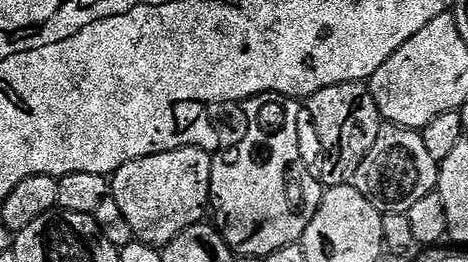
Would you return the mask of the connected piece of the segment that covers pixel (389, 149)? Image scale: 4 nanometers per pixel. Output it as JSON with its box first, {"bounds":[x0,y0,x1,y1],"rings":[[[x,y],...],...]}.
{"bounds":[352,124,439,215],"rings":[[[385,124],[382,125],[375,144],[371,144],[371,152],[367,152],[363,164],[359,164],[352,185],[357,187],[360,194],[367,196],[369,203],[381,215],[391,212],[408,214],[418,200],[423,200],[423,196],[436,191],[438,173],[439,163],[431,160],[418,131]]]}

